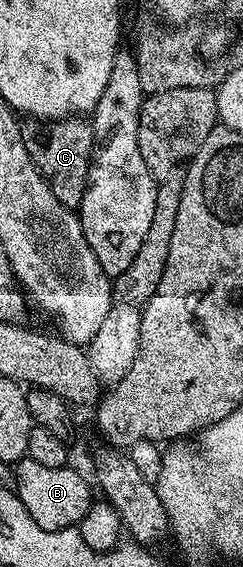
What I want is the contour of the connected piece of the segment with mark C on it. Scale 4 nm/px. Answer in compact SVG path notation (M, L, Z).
M72 115L48 124L46 129L47 137L24 136L23 146L31 161L49 183L53 195L57 195L57 203L61 203L66 209L78 210L87 186L91 152L95 150L94 124L86 116Z

